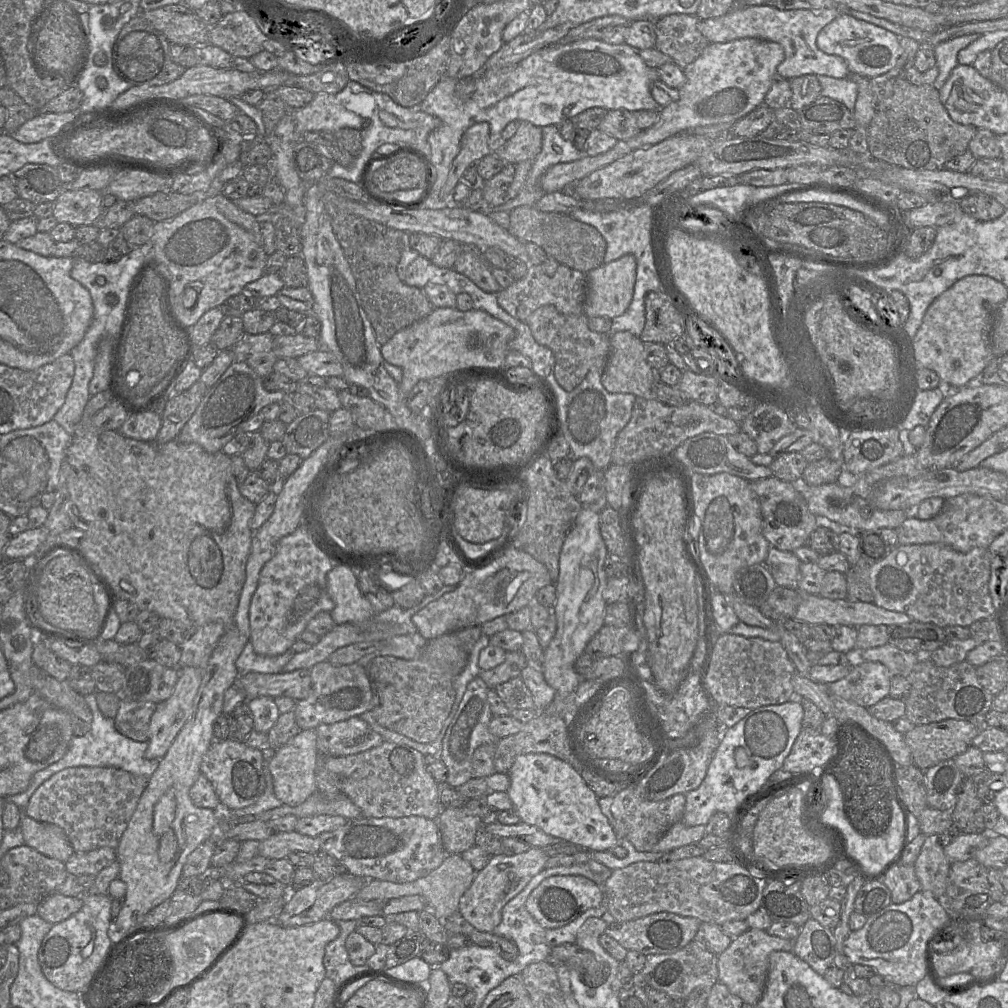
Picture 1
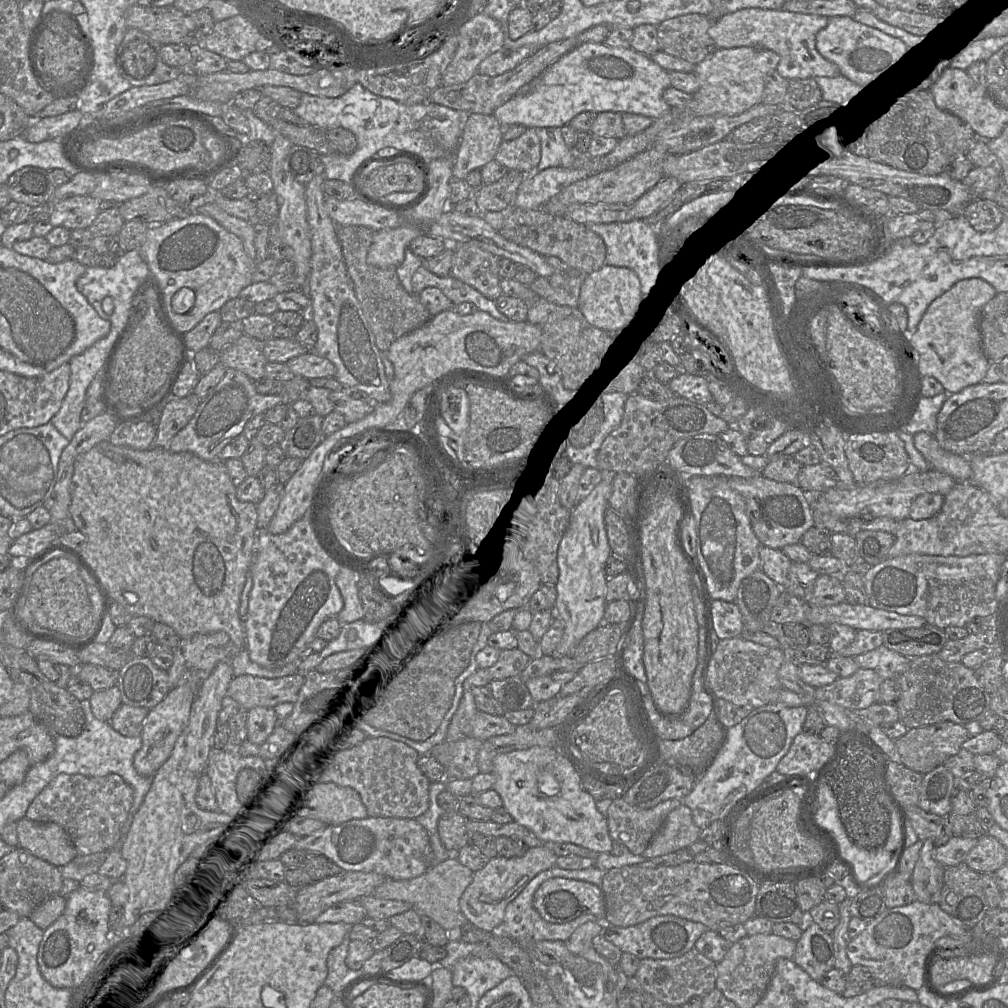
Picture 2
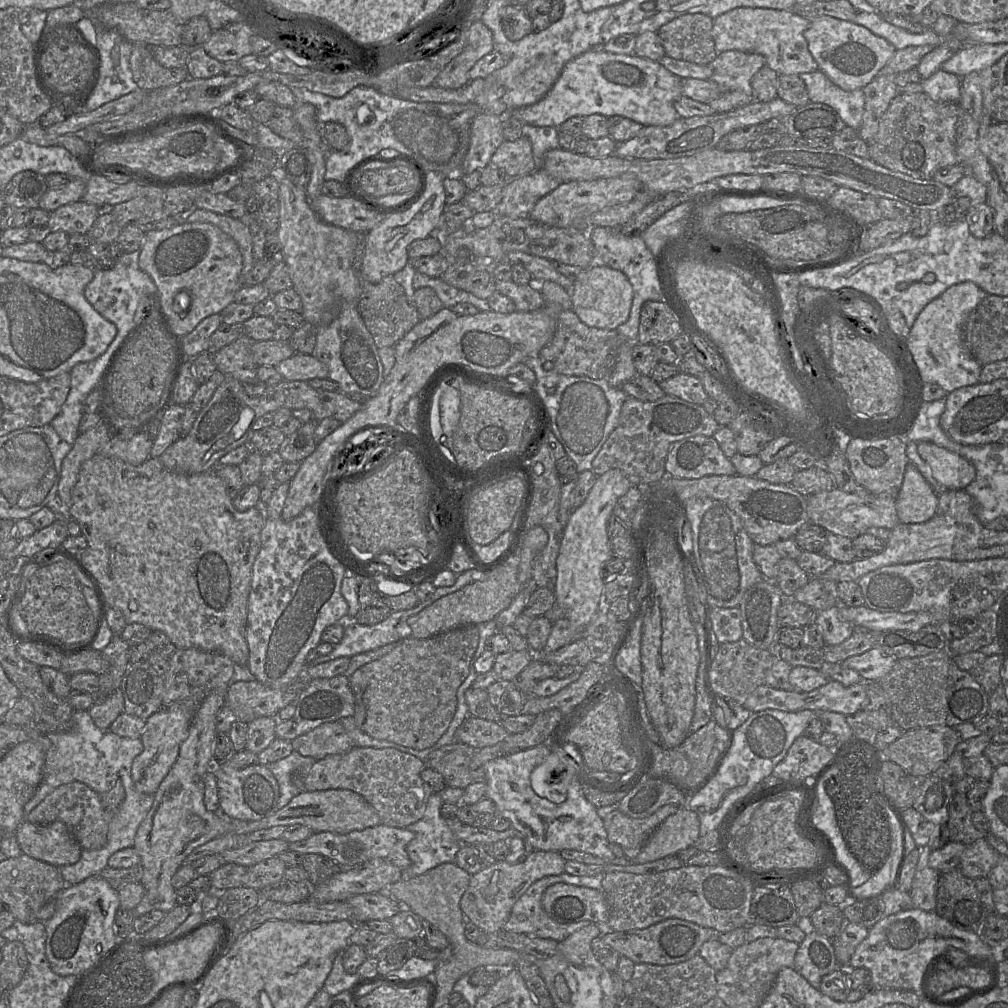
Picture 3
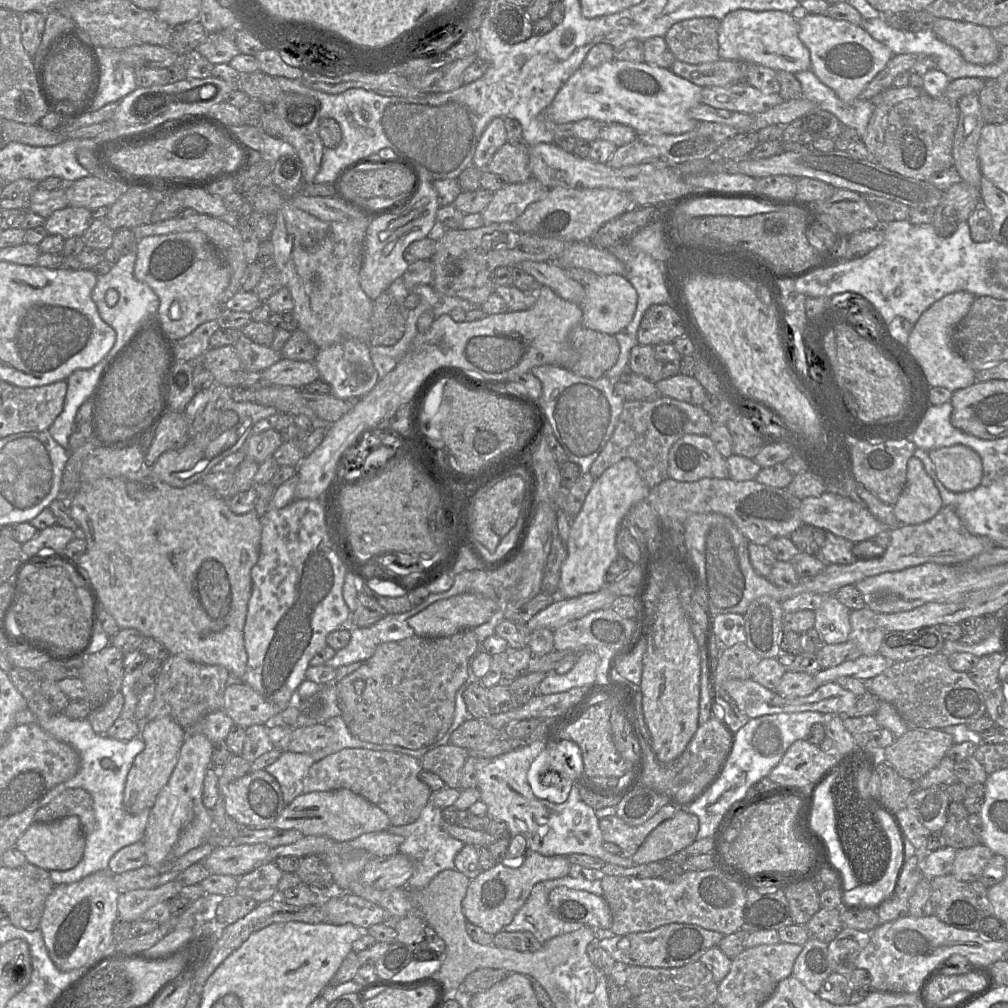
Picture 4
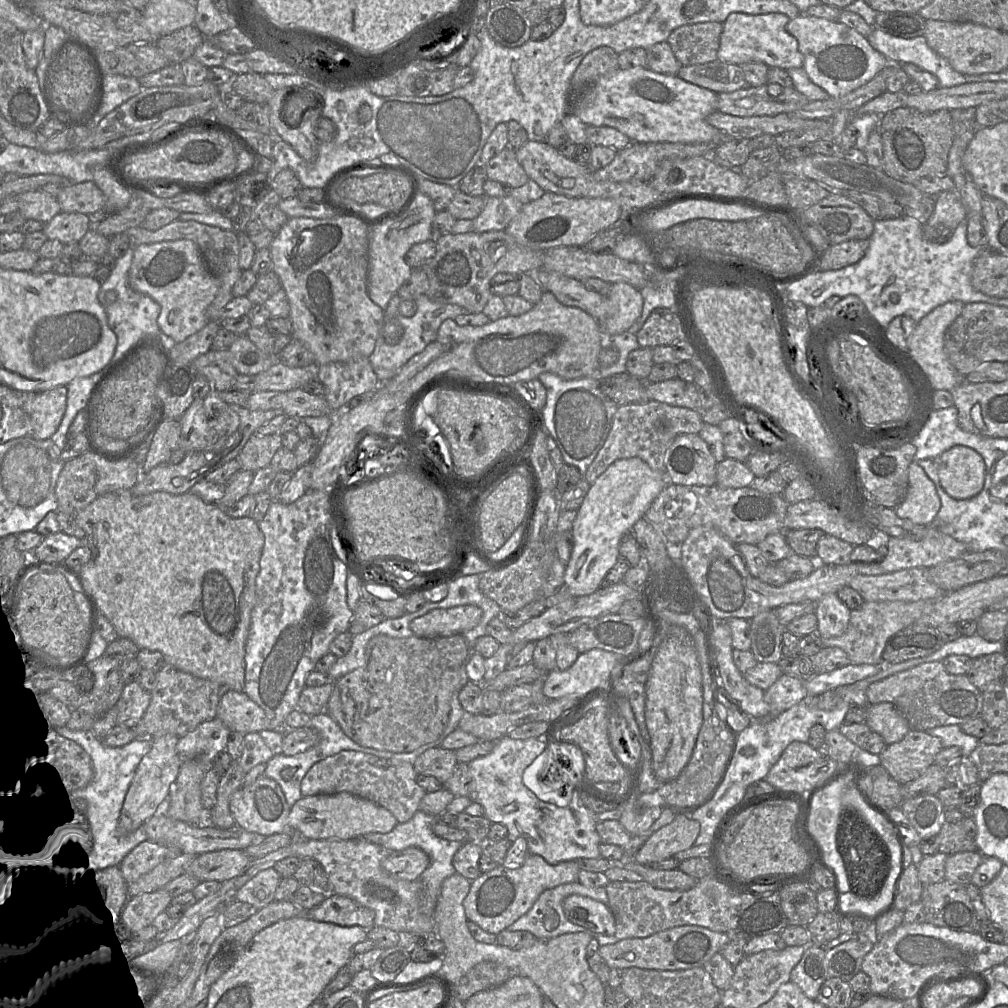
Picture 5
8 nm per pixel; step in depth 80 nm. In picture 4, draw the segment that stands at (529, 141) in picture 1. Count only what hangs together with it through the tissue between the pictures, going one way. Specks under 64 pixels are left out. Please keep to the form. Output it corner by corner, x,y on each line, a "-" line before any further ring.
505,143
491,158
486,171
498,174
508,183
522,183
532,177
529,146
524,143

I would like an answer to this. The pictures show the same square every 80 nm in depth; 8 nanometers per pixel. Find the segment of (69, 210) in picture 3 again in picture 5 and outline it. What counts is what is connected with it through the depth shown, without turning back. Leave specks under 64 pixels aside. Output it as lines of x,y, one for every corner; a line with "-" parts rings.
60,212
49,222
43,223
43,233
50,240
59,240
62,244
79,243
91,229
89,217
82,213

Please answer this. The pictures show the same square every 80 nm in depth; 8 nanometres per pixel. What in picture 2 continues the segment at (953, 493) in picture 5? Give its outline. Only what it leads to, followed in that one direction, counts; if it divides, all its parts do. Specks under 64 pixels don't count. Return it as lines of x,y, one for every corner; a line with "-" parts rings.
927,432
913,435
914,445
929,463
931,469
953,477
957,482
967,482
972,476
969,459
943,449
935,436

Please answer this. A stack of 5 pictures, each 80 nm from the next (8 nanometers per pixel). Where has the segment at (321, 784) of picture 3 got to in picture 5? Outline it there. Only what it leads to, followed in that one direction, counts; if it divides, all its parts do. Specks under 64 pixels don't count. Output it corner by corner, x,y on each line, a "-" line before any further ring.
344,750
315,763
308,770
301,782
301,795
307,797
347,792
384,807
395,816
398,823
405,823
419,810
419,803
426,794
426,791
416,782
417,775
413,764
409,762
386,759
360,751

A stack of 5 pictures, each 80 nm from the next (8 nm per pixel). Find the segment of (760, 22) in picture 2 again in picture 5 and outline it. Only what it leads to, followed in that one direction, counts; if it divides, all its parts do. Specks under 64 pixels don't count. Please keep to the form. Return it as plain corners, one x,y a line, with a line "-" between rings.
732,12
723,22
717,59
732,64
764,62
769,67
782,69
800,68
804,56
799,51
797,39
791,35
786,25
790,18
783,13
747,14

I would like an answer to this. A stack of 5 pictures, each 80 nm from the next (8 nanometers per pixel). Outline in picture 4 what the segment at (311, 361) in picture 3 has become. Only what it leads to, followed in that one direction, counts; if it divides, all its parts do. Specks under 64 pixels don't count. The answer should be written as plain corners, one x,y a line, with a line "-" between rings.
281,358
271,367
262,371
271,385
291,386
302,389
306,384
320,379
314,362
294,361

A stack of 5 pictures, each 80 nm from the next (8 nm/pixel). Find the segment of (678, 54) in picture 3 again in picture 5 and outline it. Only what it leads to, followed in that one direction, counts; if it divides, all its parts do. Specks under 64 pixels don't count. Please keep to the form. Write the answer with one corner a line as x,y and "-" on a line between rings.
721,22
686,24
674,29
667,42
682,65
703,64
717,59
722,30

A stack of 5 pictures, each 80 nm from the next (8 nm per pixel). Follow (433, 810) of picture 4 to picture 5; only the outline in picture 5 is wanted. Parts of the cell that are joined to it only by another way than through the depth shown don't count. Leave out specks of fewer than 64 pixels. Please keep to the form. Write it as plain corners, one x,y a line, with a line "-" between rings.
418,810
410,820
405,823
397,823
386,834
368,833
360,837
368,842
381,845
389,851
400,851
409,847
416,847
423,850
429,856
430,863
418,878
423,884
423,912
428,915
434,914
443,881
456,873
452,864
452,858
463,845
459,841
448,841
436,836
432,830
432,826
436,821
436,817

